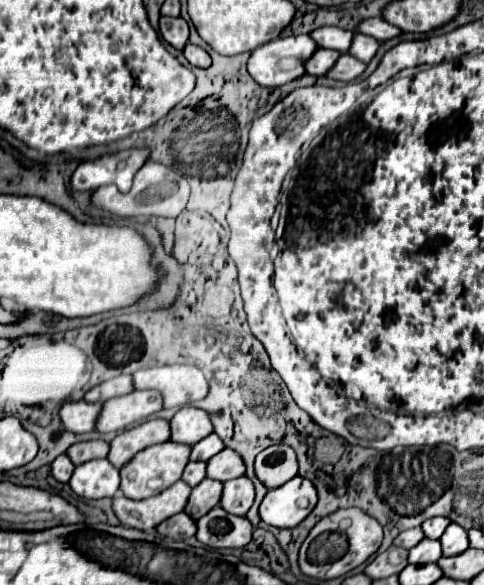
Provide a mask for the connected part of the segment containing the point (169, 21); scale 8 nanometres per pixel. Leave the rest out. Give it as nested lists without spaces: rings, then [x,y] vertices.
[[[162,16],[160,18],[160,32],[162,32],[162,38],[178,50],[182,50],[188,42],[188,24],[184,18]]]

